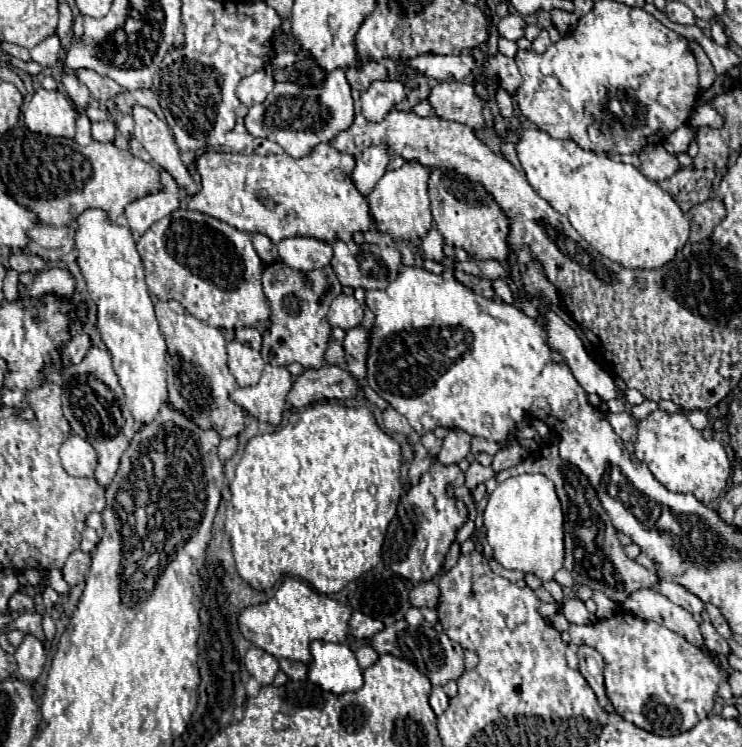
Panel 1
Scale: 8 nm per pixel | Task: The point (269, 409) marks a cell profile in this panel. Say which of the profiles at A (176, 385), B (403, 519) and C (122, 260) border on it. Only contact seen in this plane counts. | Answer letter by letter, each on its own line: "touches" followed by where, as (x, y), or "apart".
A: touches (238, 404)
B: apart
C: apart

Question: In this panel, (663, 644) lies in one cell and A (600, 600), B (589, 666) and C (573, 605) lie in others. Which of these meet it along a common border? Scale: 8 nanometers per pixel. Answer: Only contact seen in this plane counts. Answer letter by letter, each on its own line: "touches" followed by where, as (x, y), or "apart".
A: touches (608, 617)
B: touches (603, 672)
C: touches (580, 624)

